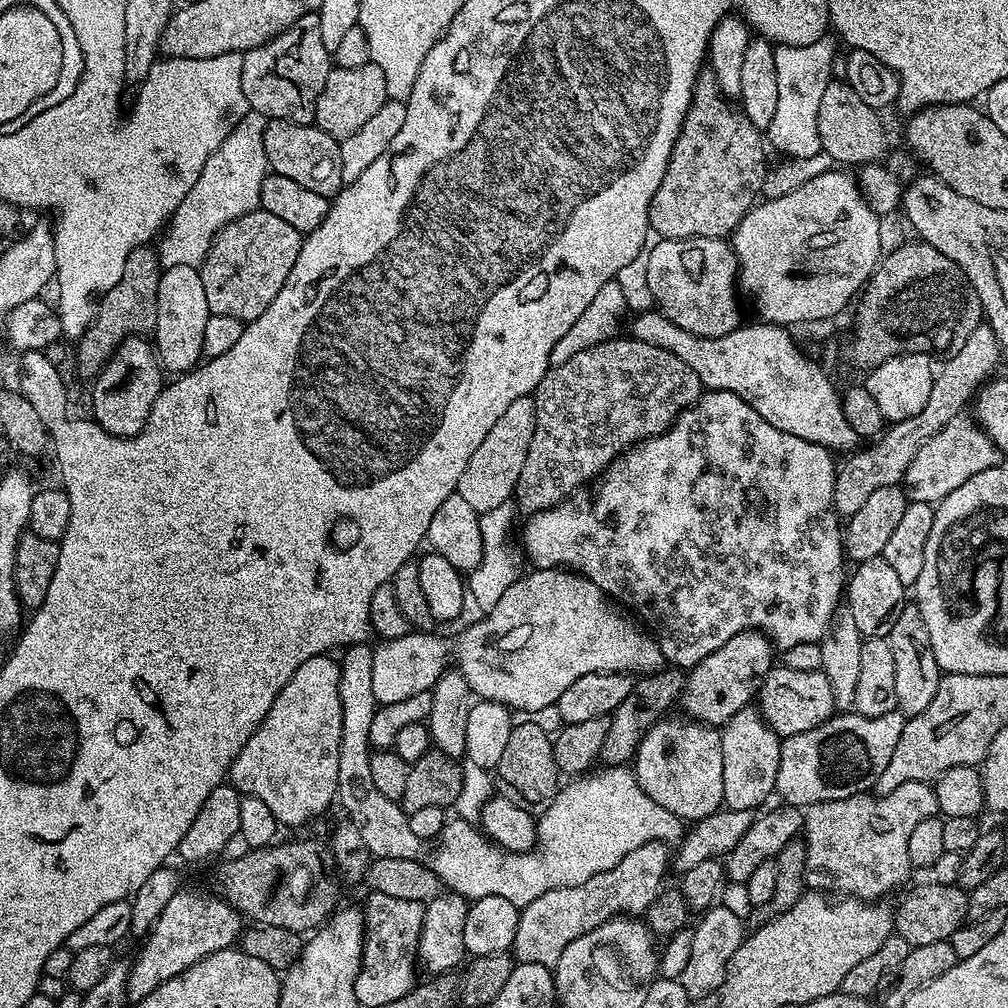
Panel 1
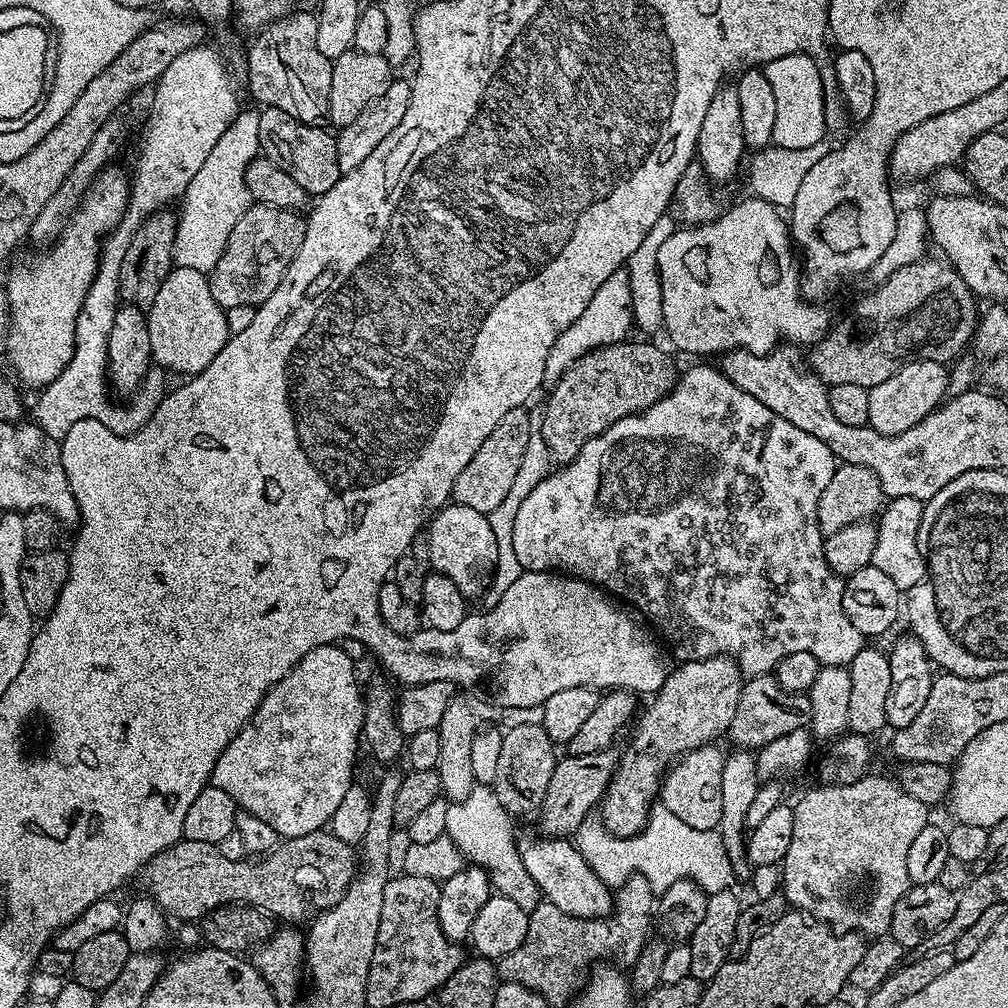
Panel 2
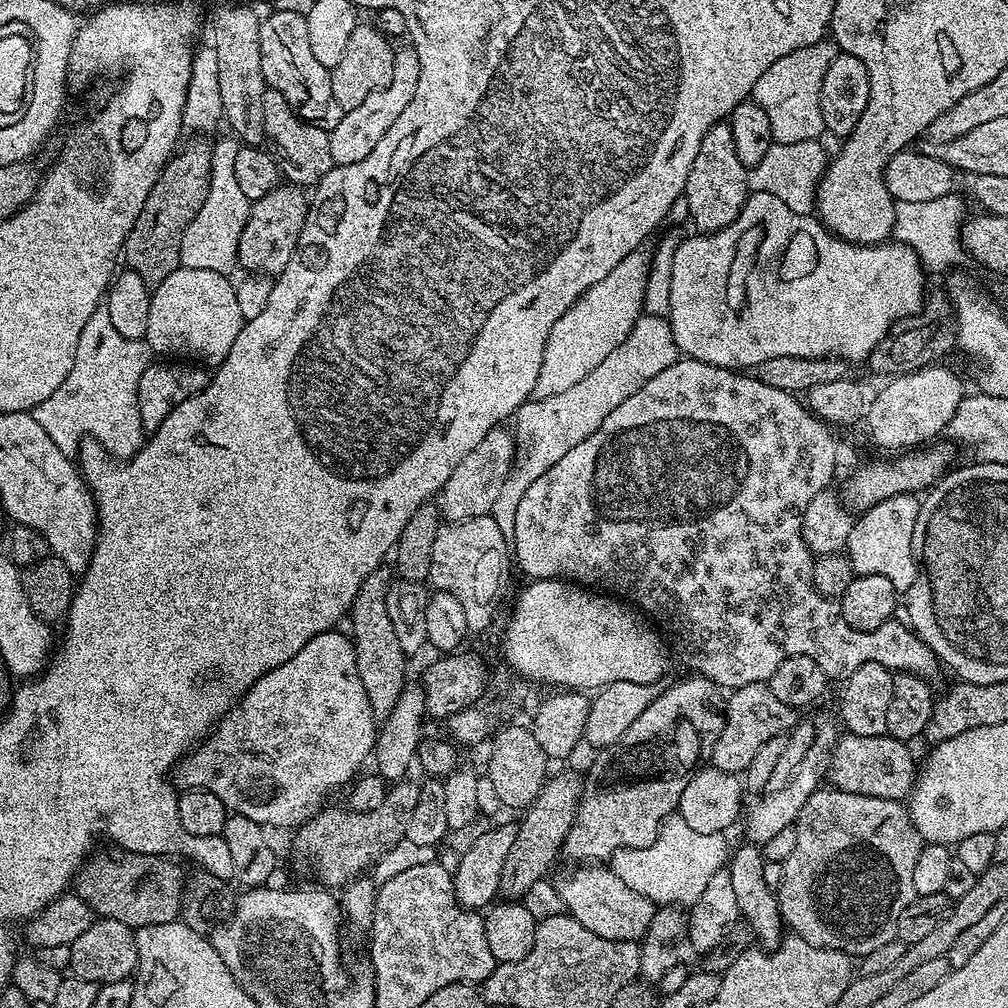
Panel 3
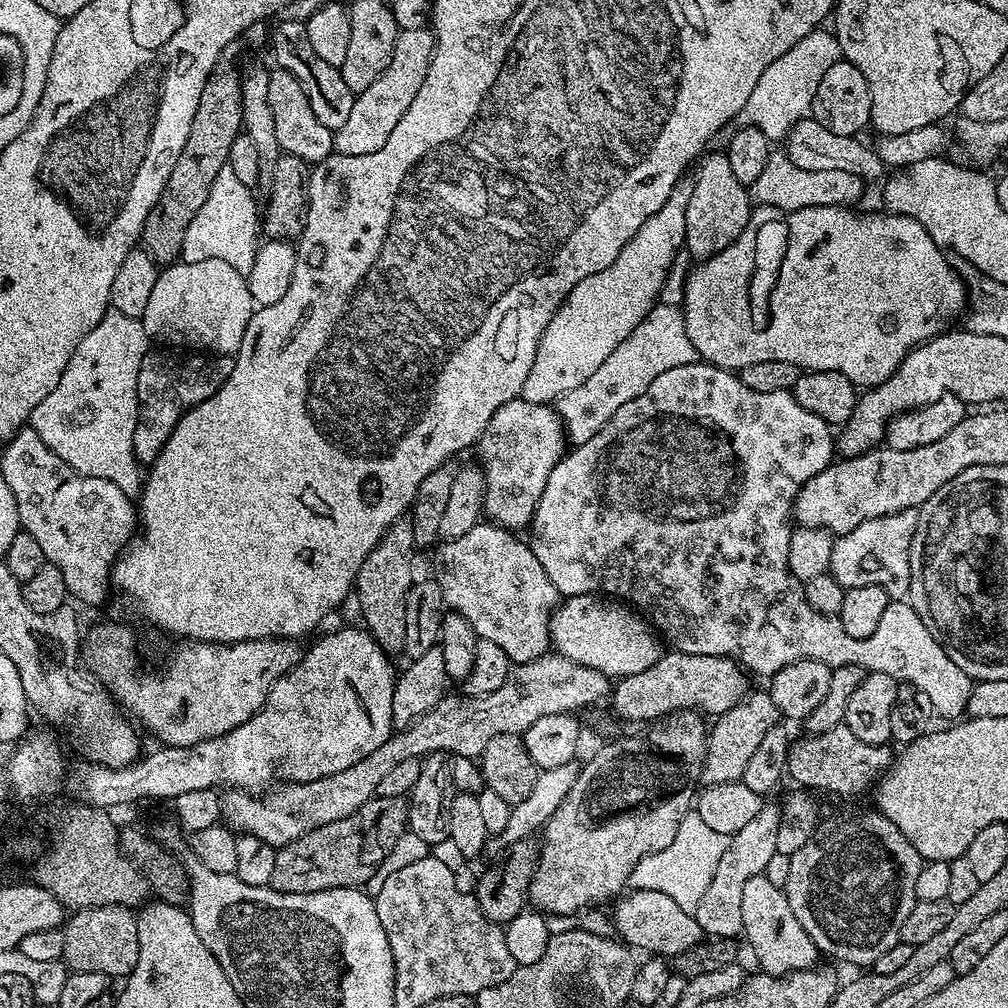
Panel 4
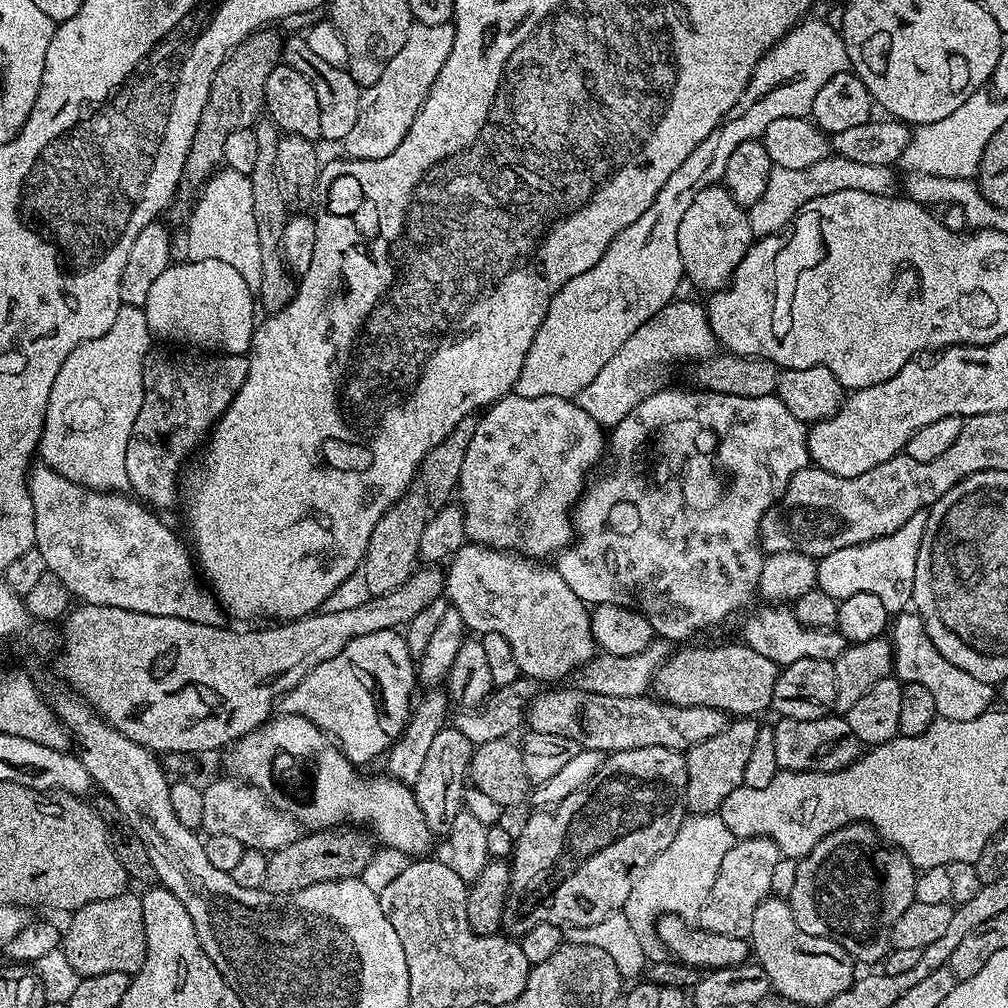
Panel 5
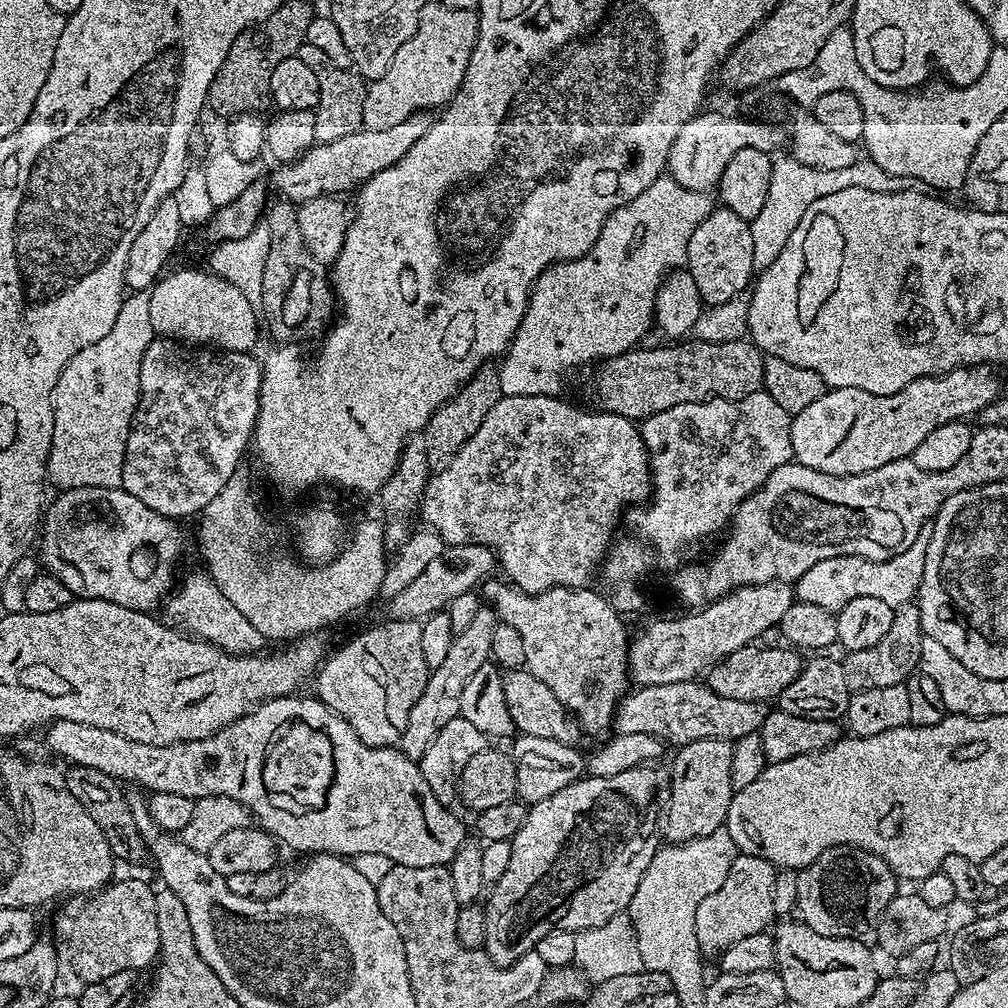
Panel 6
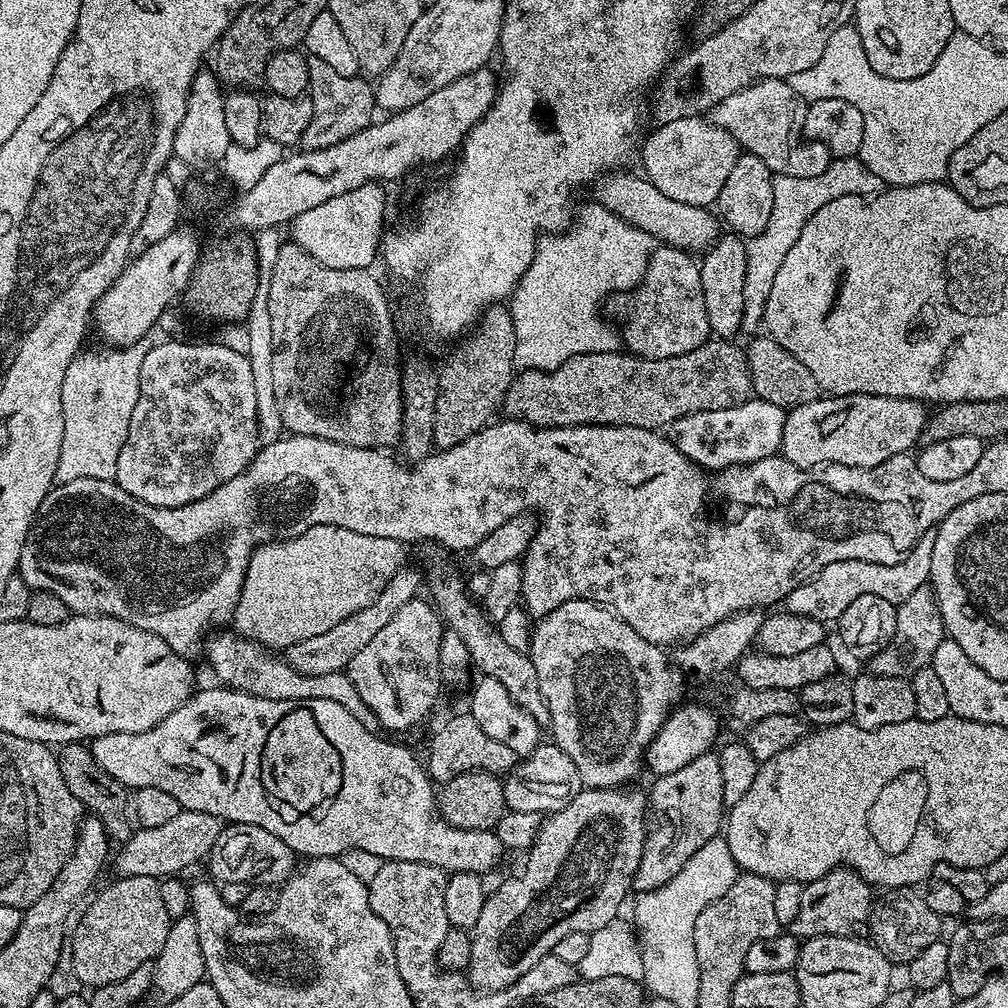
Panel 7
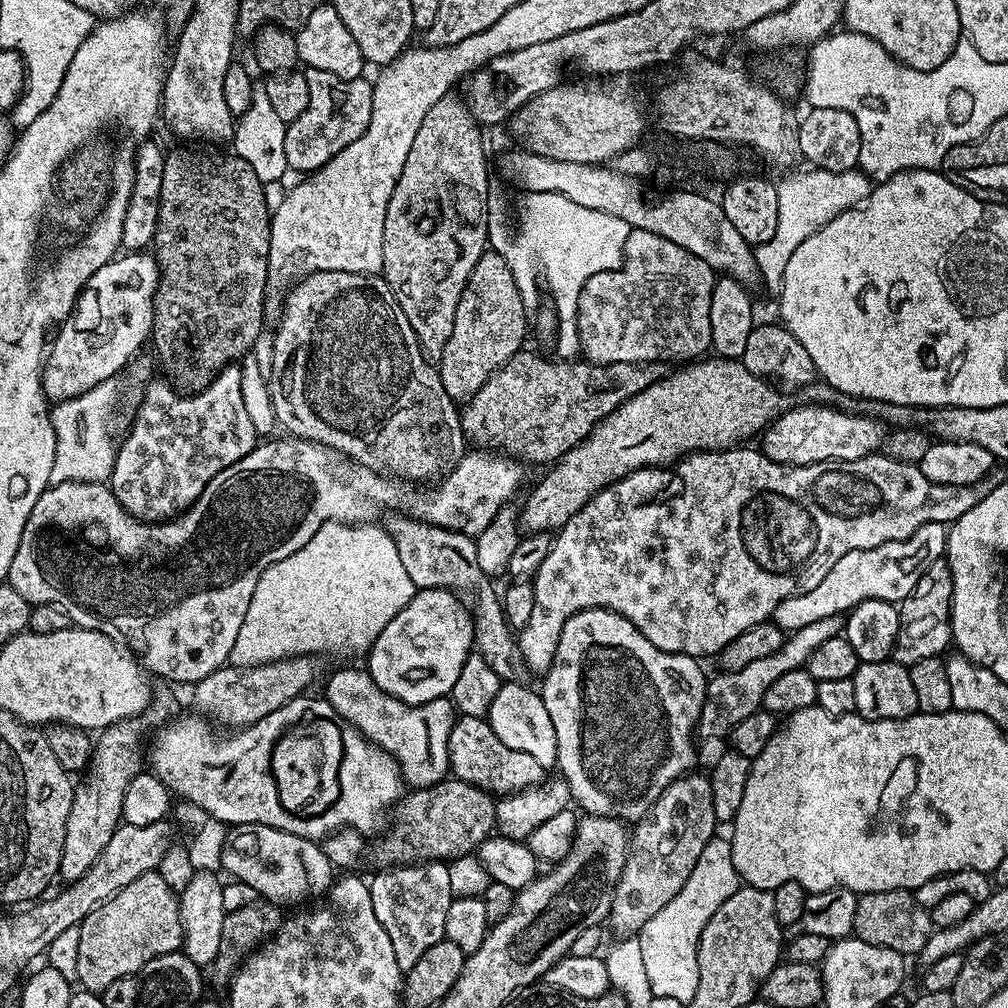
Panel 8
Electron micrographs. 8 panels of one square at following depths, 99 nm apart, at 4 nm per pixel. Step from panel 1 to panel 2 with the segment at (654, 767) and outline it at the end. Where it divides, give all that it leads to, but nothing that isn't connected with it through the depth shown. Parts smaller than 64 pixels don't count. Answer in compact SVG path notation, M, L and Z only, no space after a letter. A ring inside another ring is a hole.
M716 746L695 748L692 752L685 752L665 772L664 782L660 785L659 803L666 810L670 810L670 814L678 814L678 818L682 818L682 822L686 822L686 826L694 826L703 832L715 829L719 825L720 815L722 814L722 770L724 769L724 757L725 753L723 751L719 752Z

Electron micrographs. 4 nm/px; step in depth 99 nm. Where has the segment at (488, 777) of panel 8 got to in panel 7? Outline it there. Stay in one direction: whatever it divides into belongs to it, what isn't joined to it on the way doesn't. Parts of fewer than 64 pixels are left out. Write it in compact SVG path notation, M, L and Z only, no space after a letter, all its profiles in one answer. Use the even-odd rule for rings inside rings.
M471 714L452 716L432 736L432 745L428 748L426 771L437 785L449 784L463 772L494 772L507 774L518 763L514 750L508 749L502 742L490 738L482 731L482 726L474 722Z

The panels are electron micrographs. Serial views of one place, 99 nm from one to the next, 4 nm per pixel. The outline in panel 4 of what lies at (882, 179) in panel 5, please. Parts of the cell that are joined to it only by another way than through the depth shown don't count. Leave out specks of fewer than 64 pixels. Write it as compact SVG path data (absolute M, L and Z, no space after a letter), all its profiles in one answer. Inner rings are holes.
M769 151L766 167L762 174L750 185L750 199L761 208L776 208L785 214L810 206L830 206L831 204L855 205L863 194L866 182L850 170L802 170L790 162L787 151Z

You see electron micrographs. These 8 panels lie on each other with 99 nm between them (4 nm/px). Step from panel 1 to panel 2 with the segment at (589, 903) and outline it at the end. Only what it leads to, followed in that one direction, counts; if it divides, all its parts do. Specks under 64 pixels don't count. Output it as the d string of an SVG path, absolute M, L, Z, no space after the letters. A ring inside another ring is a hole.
M639 874L628 879L615 893L612 915L598 920L583 920L558 910L558 906L541 902L528 912L528 929L526 930L526 938L522 938L522 946L518 946L518 950L513 950L511 954L506 954L499 960L498 975L501 981L509 984L521 984L534 990L543 1000L548 1001L549 1005L567 1005L568 1001L580 991L585 983L585 973L597 962L613 960L620 966L630 966L635 962L642 946L650 939L648 919L651 916L653 919L654 893L647 878Z

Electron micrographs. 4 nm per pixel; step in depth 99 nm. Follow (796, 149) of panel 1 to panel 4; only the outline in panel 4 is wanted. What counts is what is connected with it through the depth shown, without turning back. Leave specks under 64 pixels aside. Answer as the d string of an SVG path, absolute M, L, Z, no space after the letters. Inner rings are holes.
M817 30L806 34L806 38L796 40L794 46L778 58L778 62L766 66L762 78L758 78L758 86L754 86L746 106L742 106L738 120L741 125L762 130L769 142L783 141L788 129L793 128L800 120L811 117L814 94L818 90L818 82L822 82L826 70L841 60L840 47L831 31Z

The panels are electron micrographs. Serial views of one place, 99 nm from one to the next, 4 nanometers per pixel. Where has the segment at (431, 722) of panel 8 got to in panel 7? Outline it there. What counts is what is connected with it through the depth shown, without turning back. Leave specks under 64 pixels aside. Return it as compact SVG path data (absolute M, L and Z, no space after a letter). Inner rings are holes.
M220 630L209 635L206 640L206 656L207 652L208 664L216 671L216 676L220 679L217 681L221 685L271 700L326 698L330 702L338 702L338 706L346 706L346 710L350 710L350 714L354 714L354 718L358 718L358 722L366 727L377 727L375 714L368 709L366 702L362 702L358 690L354 690L354 682L350 682L347 671L307 676L291 668L275 651L265 648L255 640L247 640L245 636L232 630Z

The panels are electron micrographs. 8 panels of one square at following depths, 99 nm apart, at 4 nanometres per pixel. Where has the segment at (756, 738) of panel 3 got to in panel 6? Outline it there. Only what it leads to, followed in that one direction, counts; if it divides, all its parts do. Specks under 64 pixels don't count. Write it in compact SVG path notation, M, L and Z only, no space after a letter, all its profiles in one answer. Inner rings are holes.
M695 740L677 752L676 761L670 764L672 793L662 832L671 843L685 844L725 827L734 795L730 782L732 744L727 740Z

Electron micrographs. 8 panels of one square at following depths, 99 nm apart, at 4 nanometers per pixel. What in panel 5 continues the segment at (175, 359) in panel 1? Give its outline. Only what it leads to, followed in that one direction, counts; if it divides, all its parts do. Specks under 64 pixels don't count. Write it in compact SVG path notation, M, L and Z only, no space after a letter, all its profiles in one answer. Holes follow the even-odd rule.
M214 258L205 260L188 260L179 264L173 262L166 270L162 270L150 290L144 303L144 313L148 329L153 337L164 342L175 342L180 346L191 346L196 350L207 350L212 354L225 356L242 356L252 347L252 334L256 330L258 315L256 316L257 301L254 299L254 289L246 286L246 278L230 266L230 262L218 262Z

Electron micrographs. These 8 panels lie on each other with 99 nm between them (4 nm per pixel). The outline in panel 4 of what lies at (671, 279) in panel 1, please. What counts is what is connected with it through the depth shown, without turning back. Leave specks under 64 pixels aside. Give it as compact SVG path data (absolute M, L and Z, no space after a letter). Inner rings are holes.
M831 204L830 206L810 206L802 210L794 210L793 212L779 212L776 208L753 207L752 216L746 222L746 230L742 230L742 234L738 234L738 238L734 242L730 242L730 246L726 246L726 250L722 250L718 254L714 254L709 260L701 260L689 271L688 281L685 284L685 298L682 305L684 314L684 325L686 326L686 338L690 338L690 342L694 346L697 357L701 361L713 364L715 368L725 370L739 370L750 366L754 362L790 362L794 366L798 366L801 370L809 372L821 372L822 370L834 370L846 374L846 378L850 378L850 382L859 386L861 389L867 390L876 387L876 385L886 382L886 378L890 378L894 374L894 370L908 357L909 352L913 348L917 348L920 344L926 344L939 336L941 332L949 327L948 324L956 315L963 313L966 308L966 289L963 281L960 280L959 274L952 268L949 257L946 255L945 249L934 242L934 238L930 238L930 234L923 226L914 218L909 216L899 216L887 210L879 210L880 212L855 212L857 209L852 206L843 204Z

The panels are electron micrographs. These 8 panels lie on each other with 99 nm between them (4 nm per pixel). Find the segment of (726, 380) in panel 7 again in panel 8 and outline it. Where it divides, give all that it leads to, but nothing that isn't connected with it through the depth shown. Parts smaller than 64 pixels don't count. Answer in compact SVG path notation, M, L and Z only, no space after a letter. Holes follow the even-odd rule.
M529 350L513 354L507 364L493 374L482 387L463 405L460 412L460 425L464 431L465 441L480 450L495 450L497 453L532 464L551 466L560 460L576 444L580 444L594 430L602 418L606 418L622 402L634 398L646 386L666 374L663 363L627 364L593 364L583 358L551 358L543 360Z

